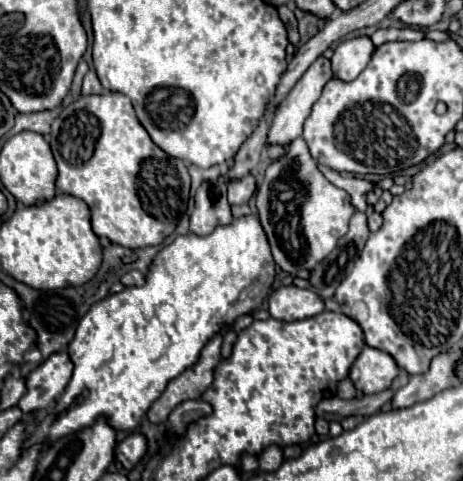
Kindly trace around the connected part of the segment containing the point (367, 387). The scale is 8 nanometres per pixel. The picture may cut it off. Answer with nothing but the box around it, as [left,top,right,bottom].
[348,346,398,394]

